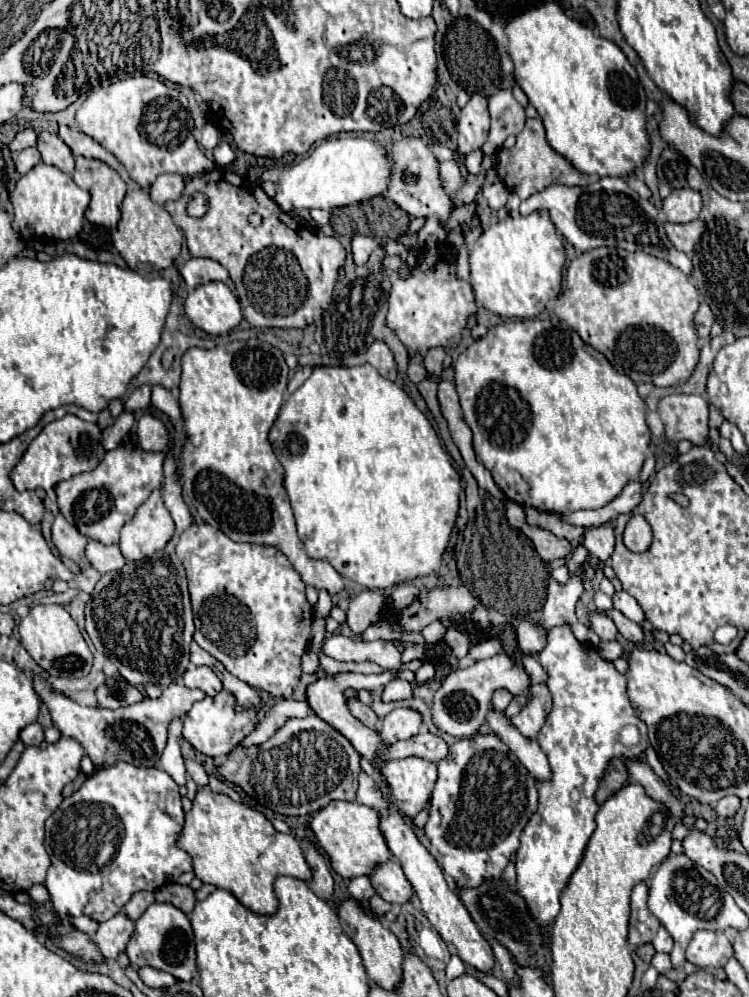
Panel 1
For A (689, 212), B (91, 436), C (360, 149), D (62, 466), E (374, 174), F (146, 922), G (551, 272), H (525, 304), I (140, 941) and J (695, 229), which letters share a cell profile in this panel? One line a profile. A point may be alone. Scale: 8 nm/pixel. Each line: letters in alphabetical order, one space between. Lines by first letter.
A
B D
C E
F I
G H
J

